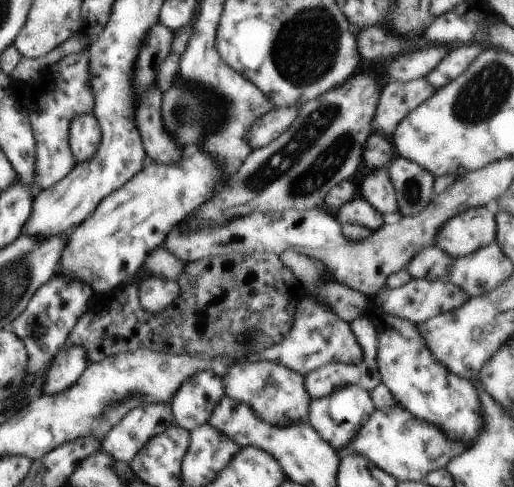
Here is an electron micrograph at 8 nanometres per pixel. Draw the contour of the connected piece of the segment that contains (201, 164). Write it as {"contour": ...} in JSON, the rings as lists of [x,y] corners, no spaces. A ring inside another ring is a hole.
{"contour":[[[195,153],[193,159],[185,157],[179,165],[173,167],[153,163],[145,165],[143,171],[139,171],[119,191],[103,199],[103,203],[99,203],[87,221],[69,233],[65,251],[59,259],[61,273],[67,279],[87,283],[94,296],[111,291],[113,287],[135,277],[149,251],[159,247],[173,225],[195,211],[213,193],[219,177],[221,171],[217,163],[205,153]]]}

